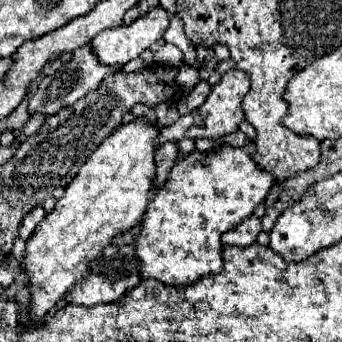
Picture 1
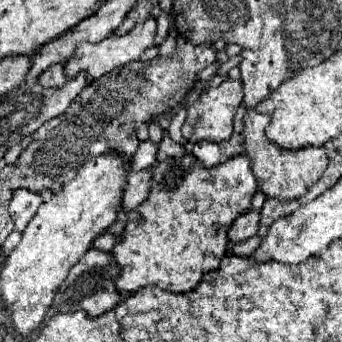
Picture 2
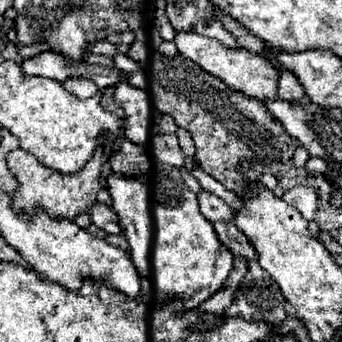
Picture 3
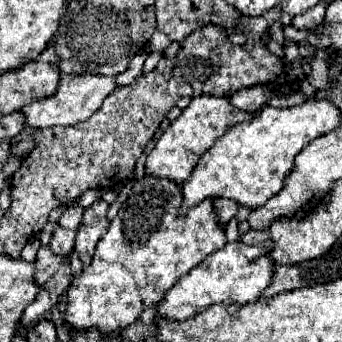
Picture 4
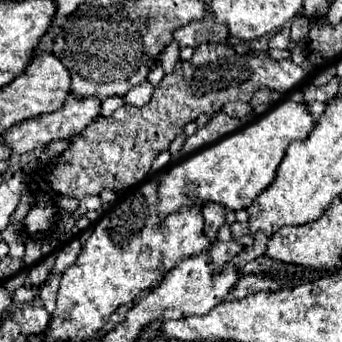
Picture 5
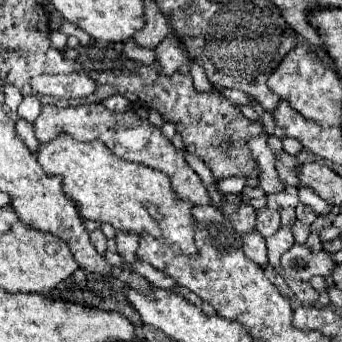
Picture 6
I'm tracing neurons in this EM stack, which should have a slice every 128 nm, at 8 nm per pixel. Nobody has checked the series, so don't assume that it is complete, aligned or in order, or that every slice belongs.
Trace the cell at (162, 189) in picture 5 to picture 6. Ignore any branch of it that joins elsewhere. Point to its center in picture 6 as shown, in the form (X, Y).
(134, 199)

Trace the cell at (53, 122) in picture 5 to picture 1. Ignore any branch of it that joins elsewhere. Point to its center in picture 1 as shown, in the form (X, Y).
(115, 47)

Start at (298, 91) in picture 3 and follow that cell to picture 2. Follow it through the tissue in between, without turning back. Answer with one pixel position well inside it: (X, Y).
(54, 78)

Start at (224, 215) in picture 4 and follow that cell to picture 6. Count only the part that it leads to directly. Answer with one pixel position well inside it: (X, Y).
(127, 244)

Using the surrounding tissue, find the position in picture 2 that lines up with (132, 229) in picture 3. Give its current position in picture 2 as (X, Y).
(225, 228)

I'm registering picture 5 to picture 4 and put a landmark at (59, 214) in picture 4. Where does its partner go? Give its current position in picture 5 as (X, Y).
(66, 224)

